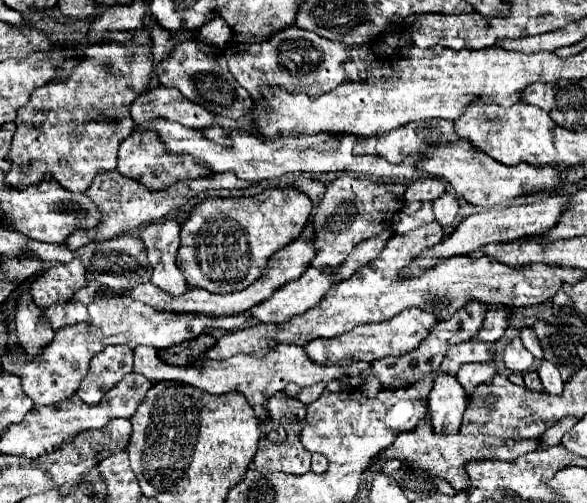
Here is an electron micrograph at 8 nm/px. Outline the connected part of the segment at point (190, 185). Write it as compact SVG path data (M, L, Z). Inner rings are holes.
M104 172L98 174L94 184L86 190L86 194L96 202L100 214L102 214L102 222L100 226L92 228L92 230L78 230L78 234L72 234L66 242L66 248L76 250L88 242L102 242L114 236L120 236L124 232L136 230L144 224L156 222L160 218L164 218L166 214L170 214L172 210L182 208L190 198L198 196L200 192L206 190L242 190L242 188L250 188L252 184L236 178L232 172L228 174L214 174L214 176L206 176L206 178L196 178L196 180L184 180L184 182L176 182L172 186L168 186L168 190L160 190L160 192L150 192L144 186L140 186L140 182L122 176L120 172Z

